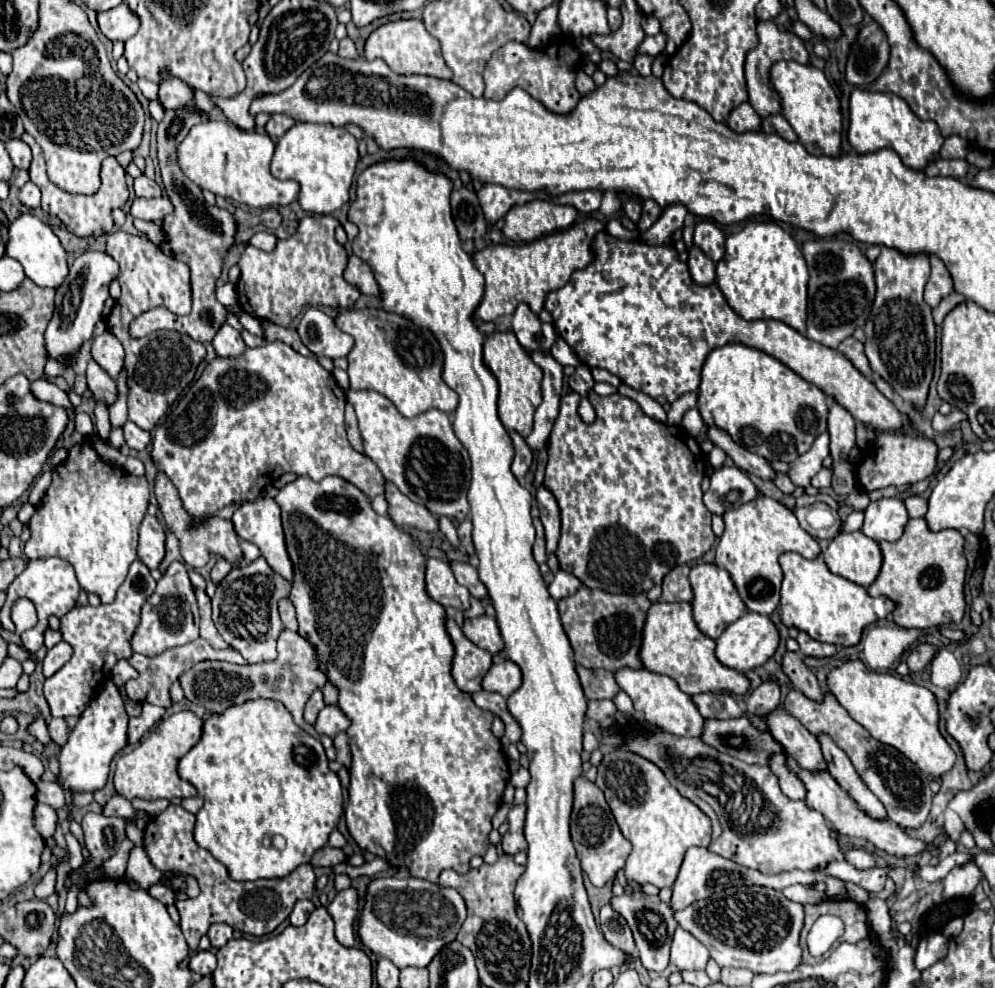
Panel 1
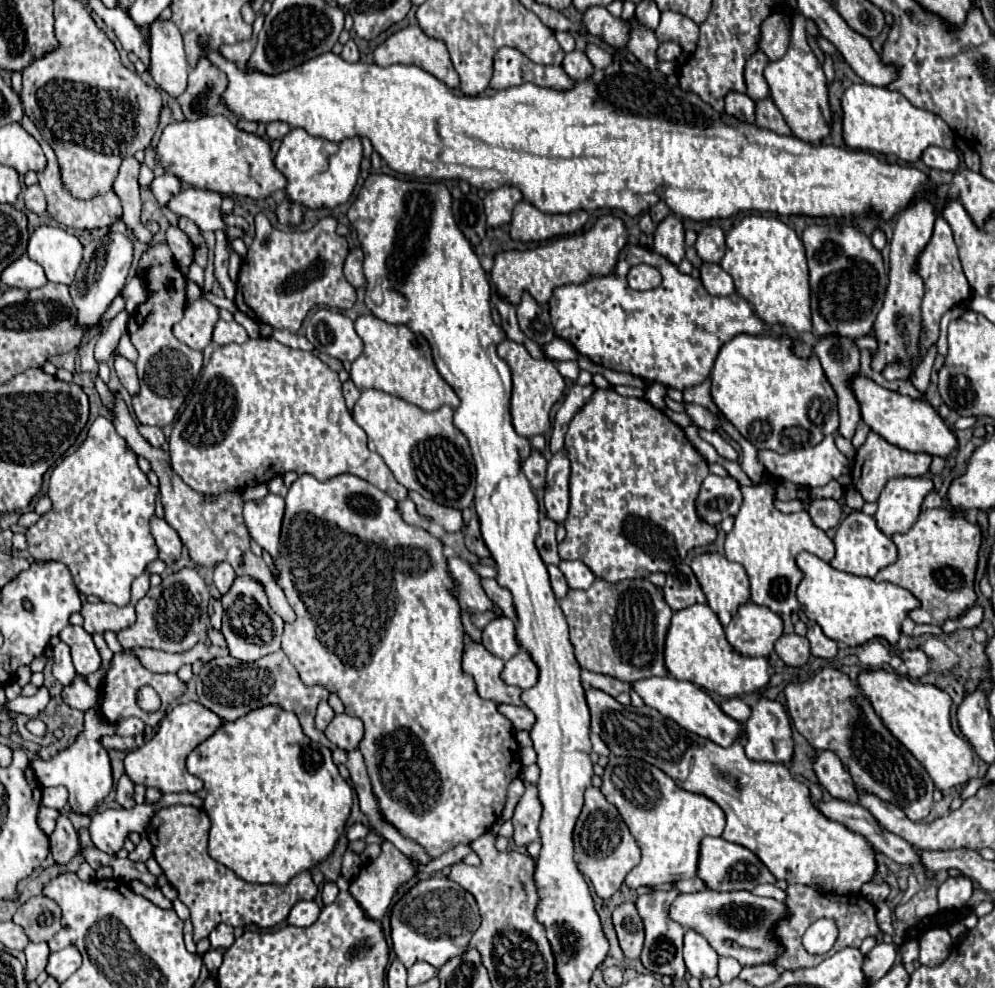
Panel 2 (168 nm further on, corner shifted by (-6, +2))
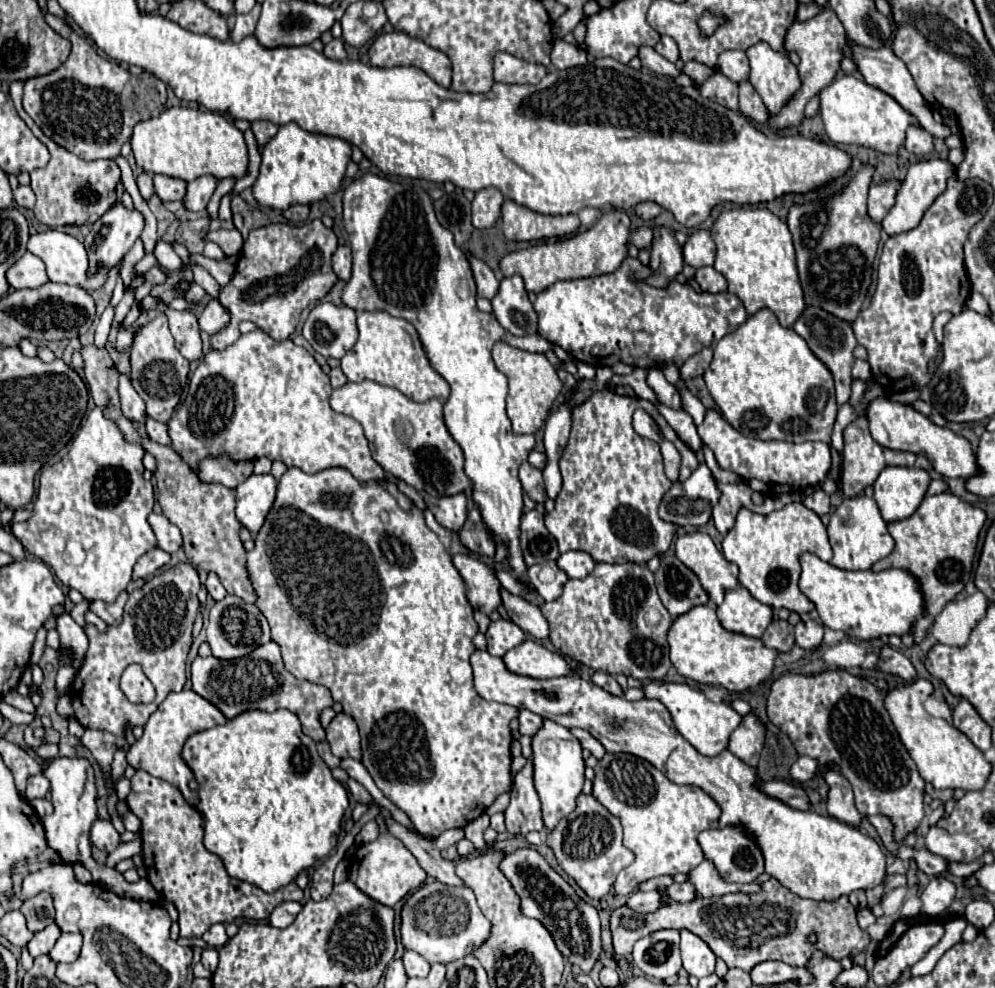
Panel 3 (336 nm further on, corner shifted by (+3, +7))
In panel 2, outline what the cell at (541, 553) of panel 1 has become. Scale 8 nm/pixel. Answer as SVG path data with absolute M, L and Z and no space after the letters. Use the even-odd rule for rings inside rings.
M552 519L540 521L540 533L536 537L536 549L546 565L558 565L558 549L556 549L556 523Z

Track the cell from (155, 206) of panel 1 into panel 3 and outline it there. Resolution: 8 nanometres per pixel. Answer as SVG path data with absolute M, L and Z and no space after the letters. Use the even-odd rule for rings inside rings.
M201 176L187 186L187 196L185 196L185 206L193 212L201 212L207 208L209 198L213 196L219 180L215 176Z

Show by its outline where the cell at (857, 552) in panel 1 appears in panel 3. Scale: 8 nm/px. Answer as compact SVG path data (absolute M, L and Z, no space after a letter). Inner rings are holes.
M865 494L855 498L845 498L831 514L827 532L833 546L831 564L843 570L869 570L877 560L885 558L895 546L895 540L887 532L887 522L879 514L877 502Z

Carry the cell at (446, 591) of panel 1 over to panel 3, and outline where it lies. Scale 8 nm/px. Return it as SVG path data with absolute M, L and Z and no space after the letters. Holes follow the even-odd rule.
M455 554L453 564L465 580L471 606L483 614L495 612L501 604L501 582L493 574L493 568L467 554Z

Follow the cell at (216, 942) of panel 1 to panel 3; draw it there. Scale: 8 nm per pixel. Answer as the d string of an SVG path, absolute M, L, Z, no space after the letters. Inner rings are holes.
M213 924L205 934L203 934L203 940L211 946L211 948L221 948L229 936L225 934L225 926L223 924Z

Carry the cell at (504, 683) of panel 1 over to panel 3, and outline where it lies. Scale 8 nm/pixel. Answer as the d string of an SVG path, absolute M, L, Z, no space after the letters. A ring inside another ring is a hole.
M525 640L521 646L509 650L503 656L503 662L515 674L531 678L555 678L577 674L577 668L571 668L563 654L551 652L535 640Z

